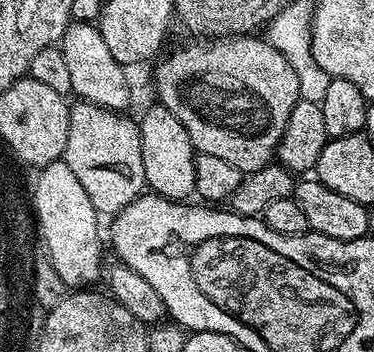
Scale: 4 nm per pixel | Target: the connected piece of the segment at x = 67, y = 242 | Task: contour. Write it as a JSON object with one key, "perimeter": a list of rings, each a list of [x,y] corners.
{"perimeter":[[[64,159],[41,168],[38,179],[35,201],[40,209],[44,235],[52,249],[48,258],[53,263],[54,270],[61,275],[61,279],[70,283],[80,283],[84,288],[93,286],[102,269],[102,247],[98,231],[100,216],[95,206],[77,180],[76,173],[72,172]]]}

